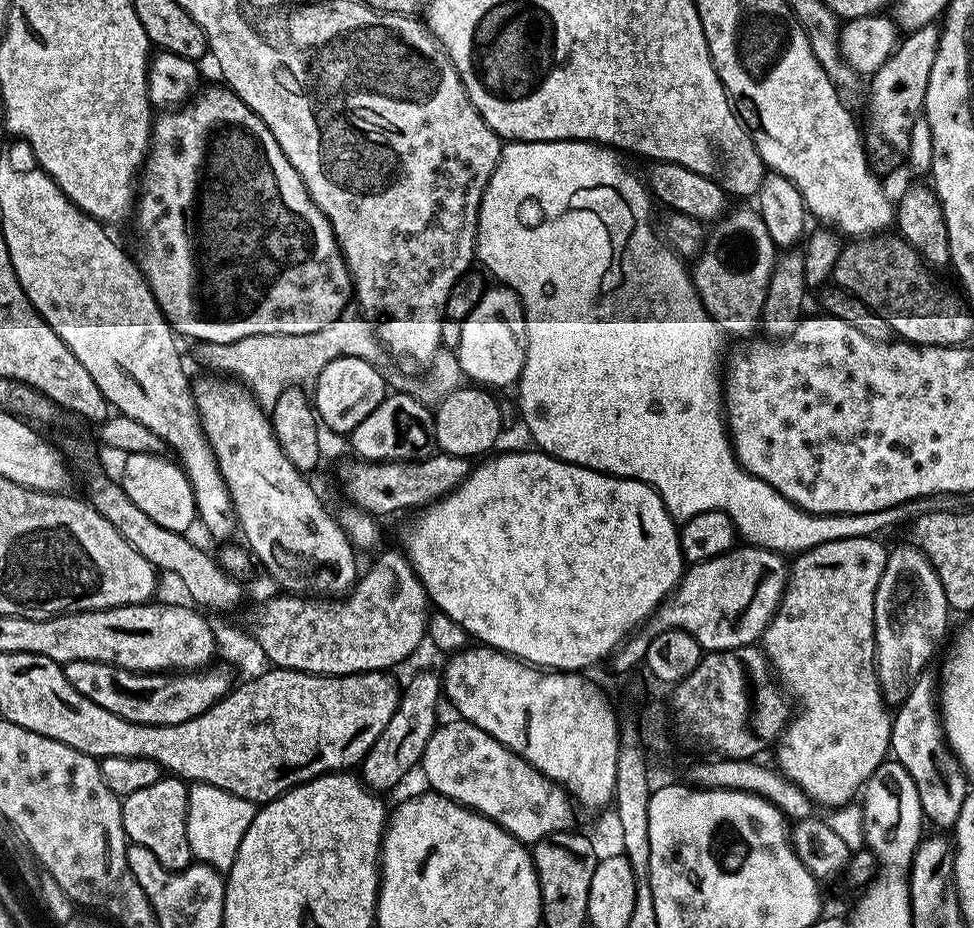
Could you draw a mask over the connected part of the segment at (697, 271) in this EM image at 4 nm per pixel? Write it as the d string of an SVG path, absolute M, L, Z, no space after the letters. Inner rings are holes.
M755 207L735 208L713 227L717 227L713 232L711 229L704 251L695 257L690 271L704 309L716 319L721 329L729 337L748 338L755 333L752 331L757 331L760 323L762 302L766 302L766 290L778 259L778 249Z

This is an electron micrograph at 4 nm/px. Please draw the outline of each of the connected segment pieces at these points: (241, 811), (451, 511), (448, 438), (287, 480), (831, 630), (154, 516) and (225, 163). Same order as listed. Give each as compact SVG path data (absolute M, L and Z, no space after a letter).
M191 783L188 790L187 841L190 842L193 859L219 872L227 872L233 866L238 846L257 811L253 801L240 795L218 786L210 786L209 783Z
M539 450L531 451L532 452L504 452L501 456L492 454L487 458L481 459L479 463L473 467L472 471L468 473L468 477L466 477L465 480L451 492L451 494L443 496L440 500L435 500L435 502L429 504L427 508L423 509L423 511L417 515L420 517L409 526L408 533L404 536L402 551L404 555L408 557L408 561L412 563L414 571L418 574L418 578L426 590L429 601L431 601L439 611L450 614L450 618L454 618L454 622L458 622L458 626L462 626L468 631L469 637L476 639L477 636L477 638L480 639L477 641L479 641L481 645L496 648L500 652L506 652L508 655L516 657L517 660L523 660L526 664L531 664L545 670L575 672L580 674L585 670L588 670L584 668L590 667L591 664L598 663L599 660L607 661L612 653L615 652L616 649L619 648L620 645L623 644L624 641L627 640L628 637L631 636L649 616L651 616L654 609L658 607L667 596L672 595L672 591L676 589L677 584L680 583L681 576L683 576L686 571L684 552L680 548L680 533L678 531L677 521L672 519L672 515L666 510L662 498L650 486L646 486L637 480L623 480L621 476L608 476L605 472L595 472L594 470L583 468L577 464L567 464L565 460L559 460L553 456L547 456L547 454Z
M461 386L435 405L435 447L446 454L469 458L480 458L491 453L500 436L500 404L492 396L495 395L491 391L480 386Z
M216 378L220 380L200 380L192 384L192 397L196 400L196 413L200 416L200 425L206 434L208 444L214 450L214 458L218 462L218 470L222 470L222 478L226 482L226 486L230 490L230 498L232 499L232 508L236 511L236 523L239 531L244 531L243 543L250 549L251 555L255 557L266 571L272 575L272 580L277 584L277 589L283 590L285 593L293 596L306 596L309 598L340 598L351 589L352 585L358 579L358 571L356 572L356 556L357 549L353 548L352 543L348 541L348 535L342 530L340 523L336 521L335 515L320 501L318 493L312 489L312 484L305 473L300 472L294 466L294 462L290 462L290 458L286 458L286 454L282 454L282 446L278 446L278 438L272 429L272 421L269 413L260 407L260 404L252 396L252 393L244 387L243 384L231 378Z
M870 536L842 538L838 542L826 542L822 546L814 546L810 550L799 553L793 559L796 561L791 561L788 585L784 587L784 597L780 600L778 610L762 637L762 651L768 657L768 663L771 664L777 681L793 701L796 699L800 703L800 713L797 716L795 713L784 725L780 739L774 745L775 767L786 779L798 785L810 797L813 805L820 807L821 804L824 810L841 808L844 804L853 803L858 793L868 783L868 779L874 774L874 770L878 770L878 766L890 756L893 713L890 711L890 705L884 700L880 682L876 677L876 635L874 634L874 594L878 590L878 582L884 573L889 549L883 548L878 541L879 539Z
M143 452L142 454L127 453L124 460L124 480L122 487L124 493L158 526L163 526L166 530L187 533L188 527L197 523L196 499L194 490L188 481L188 475L180 467L175 459L167 455L157 454L155 452Z
M205 87L197 91L187 104L175 110L161 111L153 119L150 147L144 158L142 175L138 180L138 199L134 204L134 221L140 227L140 236L144 239L144 249L140 252L140 258L138 256L138 267L144 273L144 280L158 306L164 311L164 317L172 325L173 332L181 337L189 336L205 344L225 344L238 342L238 338L250 338L254 334L314 334L314 330L322 330L322 326L341 316L353 299L352 276L344 264L344 255L336 245L336 235L332 233L330 222L310 198L298 170L290 166L286 154L282 154L282 146L278 146L266 122L251 112L233 94L231 88L219 87Z

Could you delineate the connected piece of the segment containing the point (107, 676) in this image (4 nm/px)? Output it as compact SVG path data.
M79 660L63 665L66 678L90 702L98 702L102 710L118 714L139 724L177 724L198 718L210 706L227 694L234 684L234 676L227 667L209 666L195 672L165 674L163 672L131 672L113 664Z

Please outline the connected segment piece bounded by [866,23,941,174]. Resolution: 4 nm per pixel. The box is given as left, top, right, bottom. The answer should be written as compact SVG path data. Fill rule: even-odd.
M930 23L907 33L899 41L891 58L877 72L871 73L866 151L870 167L877 174L892 172L899 164L901 167L905 163L914 122L924 111L926 86L930 86L930 70L934 70L934 58L938 58L940 31L935 23Z

